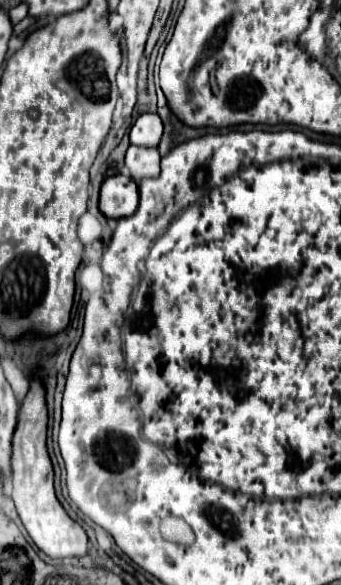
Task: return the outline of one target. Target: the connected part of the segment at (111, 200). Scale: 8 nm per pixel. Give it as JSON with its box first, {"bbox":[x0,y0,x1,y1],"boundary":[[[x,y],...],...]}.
{"bbox":[99,176,137,218],"boundary":[[[109,176],[101,184],[99,208],[107,218],[123,218],[133,214],[137,210],[137,202],[137,184],[129,176]]]}

